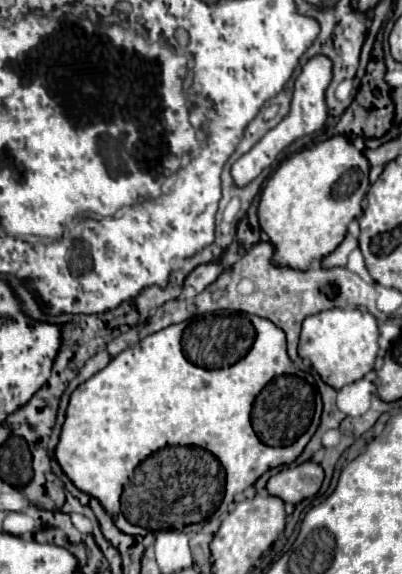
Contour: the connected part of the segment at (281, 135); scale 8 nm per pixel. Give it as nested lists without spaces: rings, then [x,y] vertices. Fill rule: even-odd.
[[[315,56],[311,58],[305,66],[303,72],[299,74],[299,78],[295,80],[294,90],[291,100],[291,110],[289,114],[247,152],[243,154],[235,164],[233,164],[233,180],[237,186],[245,186],[249,182],[253,182],[263,168],[269,168],[277,159],[277,154],[289,146],[293,140],[307,136],[315,130],[319,130],[325,120],[327,120],[327,104],[325,104],[325,90],[331,82],[331,64],[327,64],[327,60],[323,60],[323,56]]]

